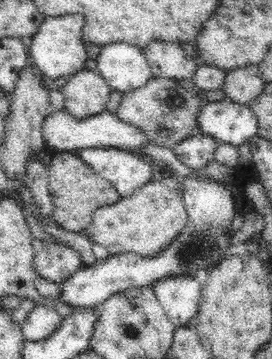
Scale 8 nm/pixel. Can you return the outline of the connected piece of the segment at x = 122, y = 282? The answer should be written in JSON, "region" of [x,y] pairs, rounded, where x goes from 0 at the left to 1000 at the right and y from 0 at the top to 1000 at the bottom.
{"region":[[[680,490],[669,496],[673,526],[669,552],[676,554],[676,574],[691,588],[688,621],[658,655],[636,666],[636,677],[585,699],[563,716],[526,716],[496,705],[438,705],[438,710],[408,710],[386,727],[353,727],[342,738],[309,738],[287,749],[254,777],[221,788],[224,822],[217,838],[276,858],[368,858],[368,852],[423,816],[489,805],[504,799],[551,799],[559,788],[577,780],[607,777],[614,769],[647,769],[658,763],[688,763],[695,769],[717,760],[768,760],[779,744],[790,744],[827,713],[827,696],[842,694],[842,669],[849,669],[857,649],[838,649],[838,632],[857,616],[868,582],[868,549],[879,549],[879,524],[857,510],[813,510],[790,501],[768,501],[746,490]]]}

